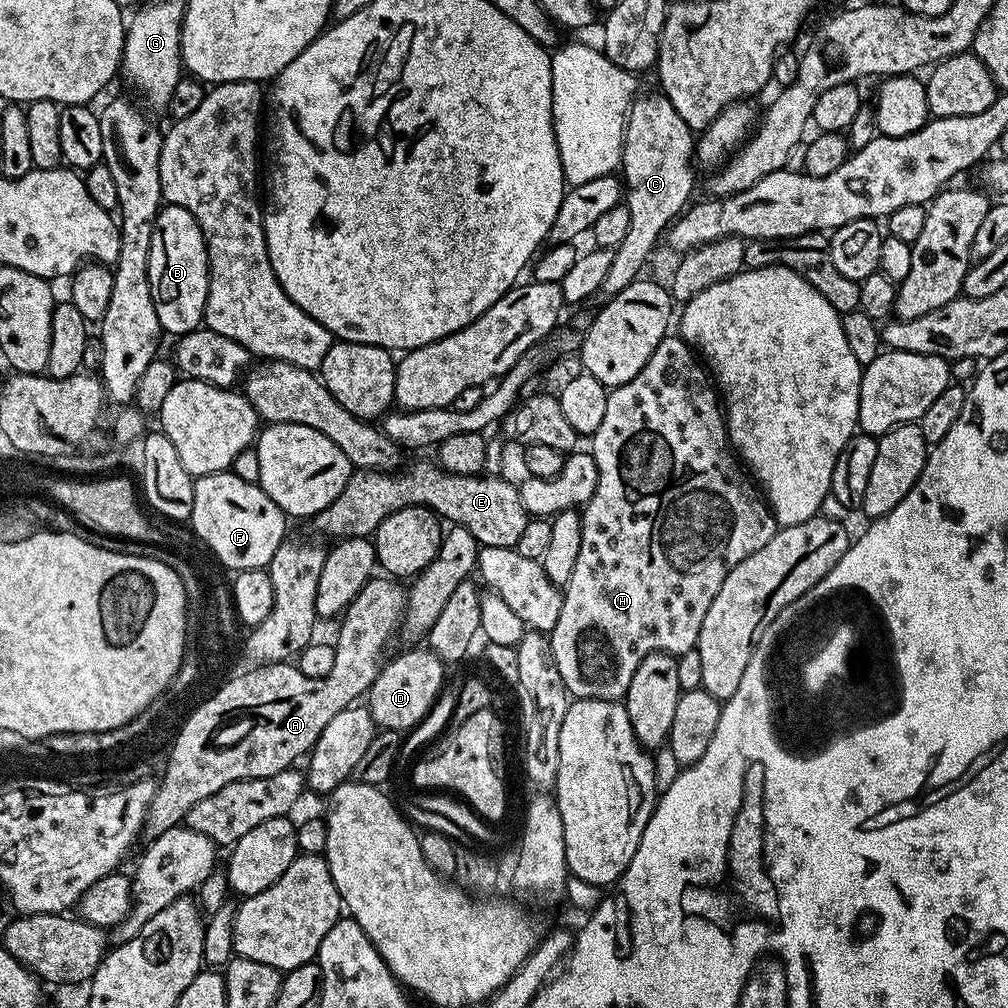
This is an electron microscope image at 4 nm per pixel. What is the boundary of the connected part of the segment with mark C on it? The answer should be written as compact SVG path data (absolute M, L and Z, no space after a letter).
M643 93L633 100L624 125L620 167L625 184L624 205L630 210L630 229L614 250L614 261L596 295L599 303L607 303L643 273L641 270L656 242L659 238L661 241L672 221L687 209L694 190L695 141L692 128L679 117L663 93Z

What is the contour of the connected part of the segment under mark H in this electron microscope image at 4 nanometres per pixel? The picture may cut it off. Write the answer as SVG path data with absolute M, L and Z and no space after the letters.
M678 334L664 336L662 342L658 342L654 354L650 354L646 366L642 366L642 370L638 370L638 374L634 374L630 382L609 391L602 426L598 426L598 430L592 433L590 443L592 457L598 466L598 486L580 512L582 547L578 549L574 571L570 574L568 583L563 585L562 610L558 614L558 622L554 622L550 639L554 662L558 662L558 674L562 674L562 682L569 697L578 700L623 701L628 694L630 678L634 678L634 670L638 670L642 658L652 652L667 652L668 655L679 658L686 654L686 650L695 648L698 634L702 630L702 618L706 618L710 602L714 602L718 590L722 590L726 574L730 574L730 570L734 570L734 566L738 566L742 558L750 558L754 550L762 550L762 546L766 546L766 542L774 538L778 525L771 508L762 499L749 473L742 467L732 441L728 439L726 413L709 373L698 363L698 356L692 345L687 344Z

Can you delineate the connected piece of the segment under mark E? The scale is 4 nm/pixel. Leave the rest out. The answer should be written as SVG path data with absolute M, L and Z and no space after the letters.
M428 460L406 468L395 472L353 471L342 494L326 510L311 517L310 524L324 536L336 536L332 538L368 538L390 514L409 506L423 506L445 521L466 526L486 548L515 548L518 538L522 538L522 530L526 530L530 517L522 506L519 487L503 480L503 475L463 476L445 472L439 463L432 461L431 464Z

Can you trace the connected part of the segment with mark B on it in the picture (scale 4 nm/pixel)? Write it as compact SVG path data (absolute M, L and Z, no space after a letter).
M165 203L161 207L160 213L156 215L156 224L152 227L152 241L150 242L150 294L154 298L154 310L158 310L158 322L161 329L165 333L173 332L173 337L179 338L185 332L192 332L196 328L201 327L204 318L204 307L206 306L206 298L208 297L208 251L204 245L204 235L198 226L198 222L194 218L194 214L190 214L190 210L182 210L182 206L174 206Z

